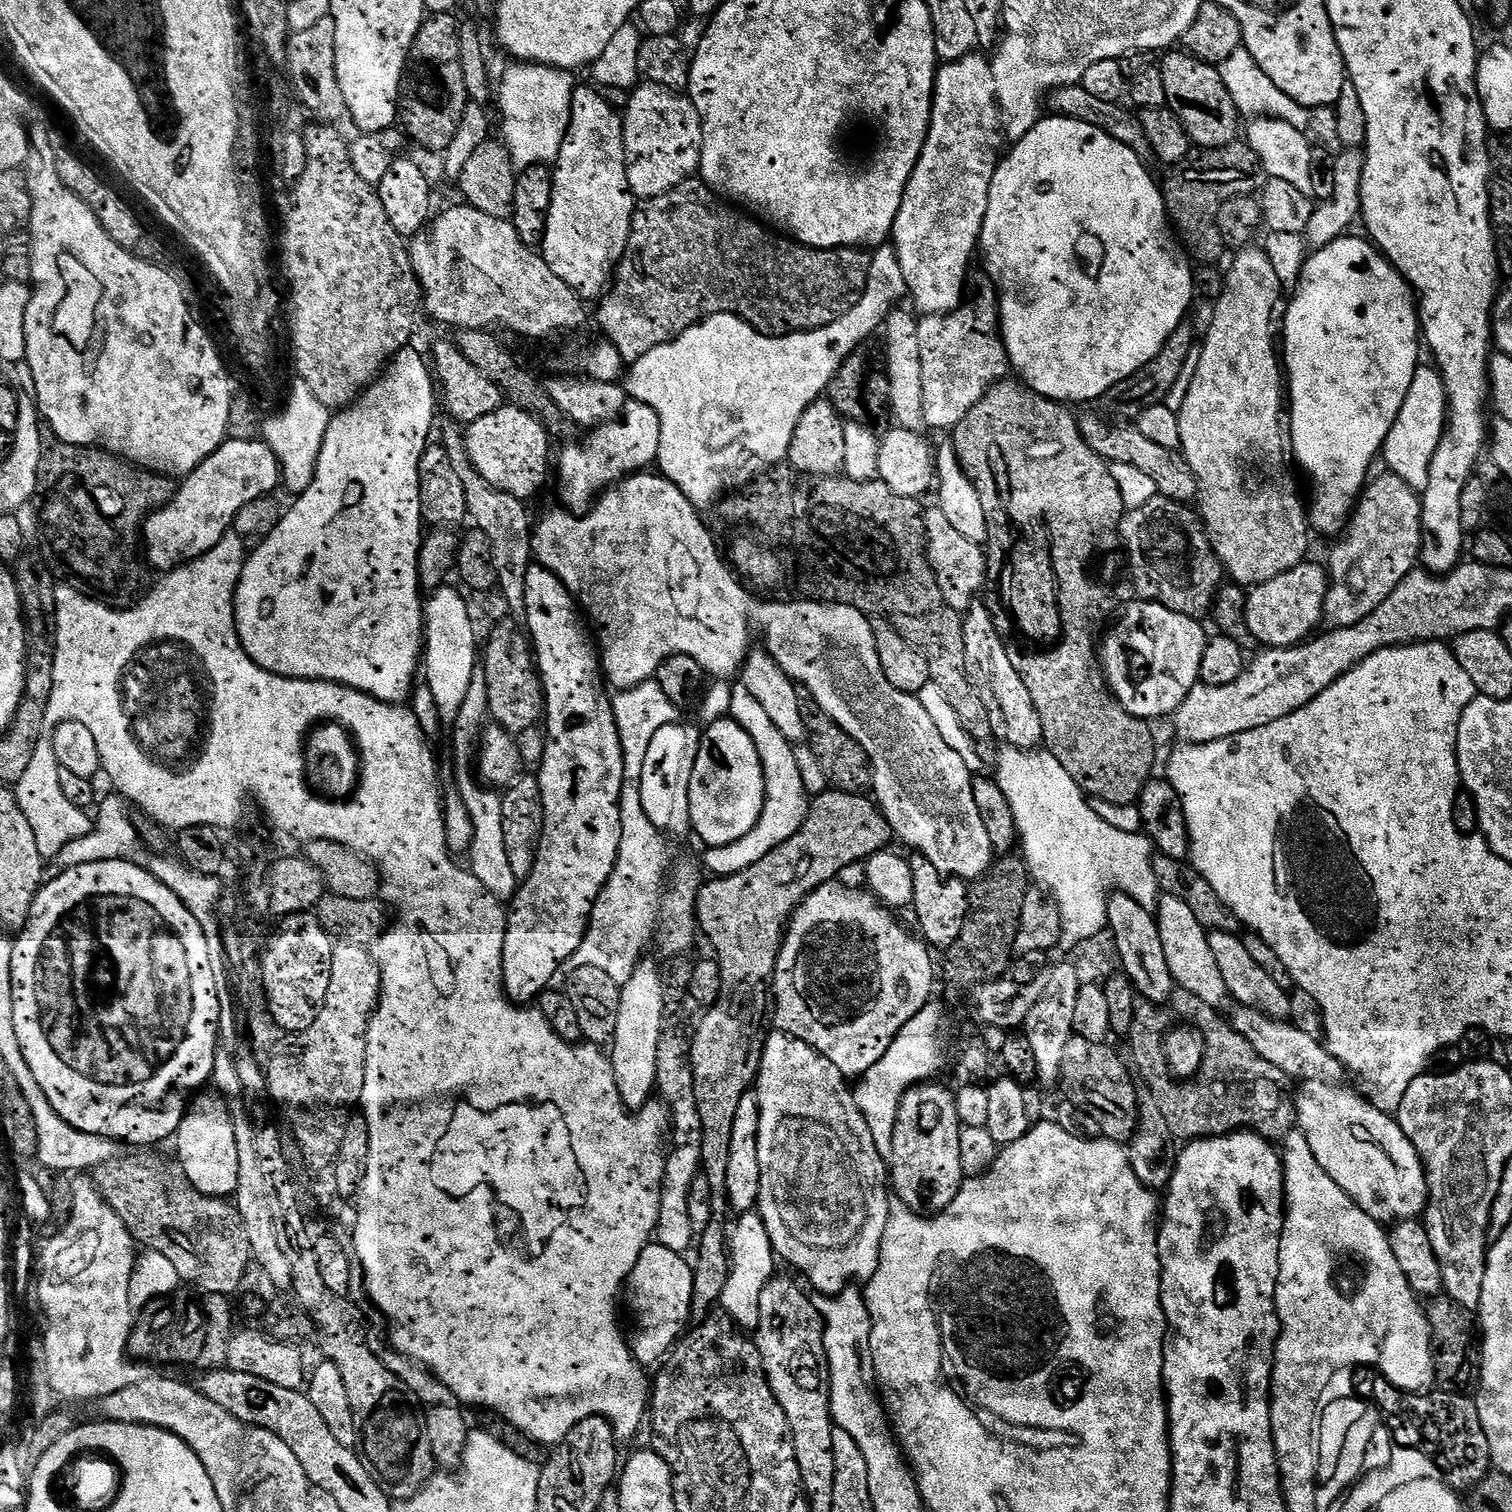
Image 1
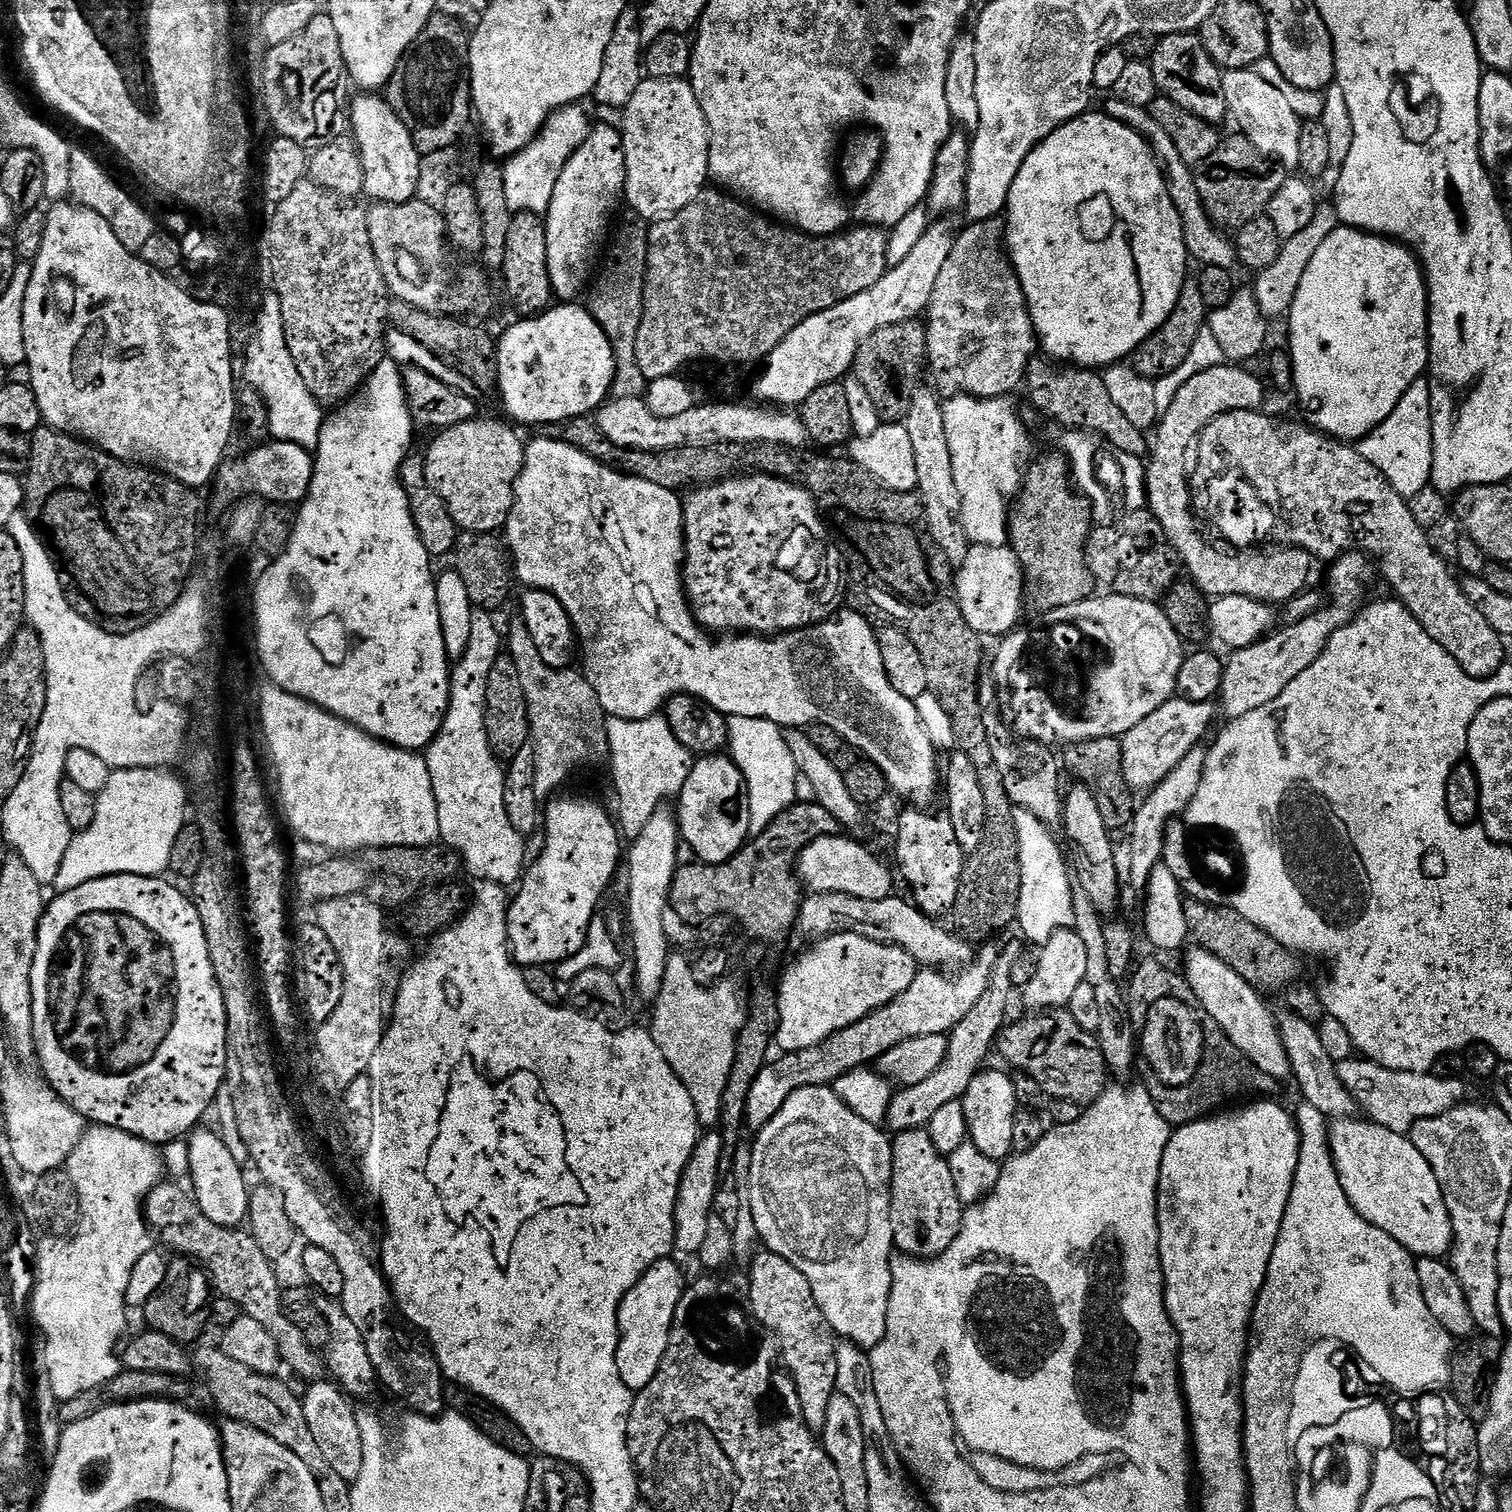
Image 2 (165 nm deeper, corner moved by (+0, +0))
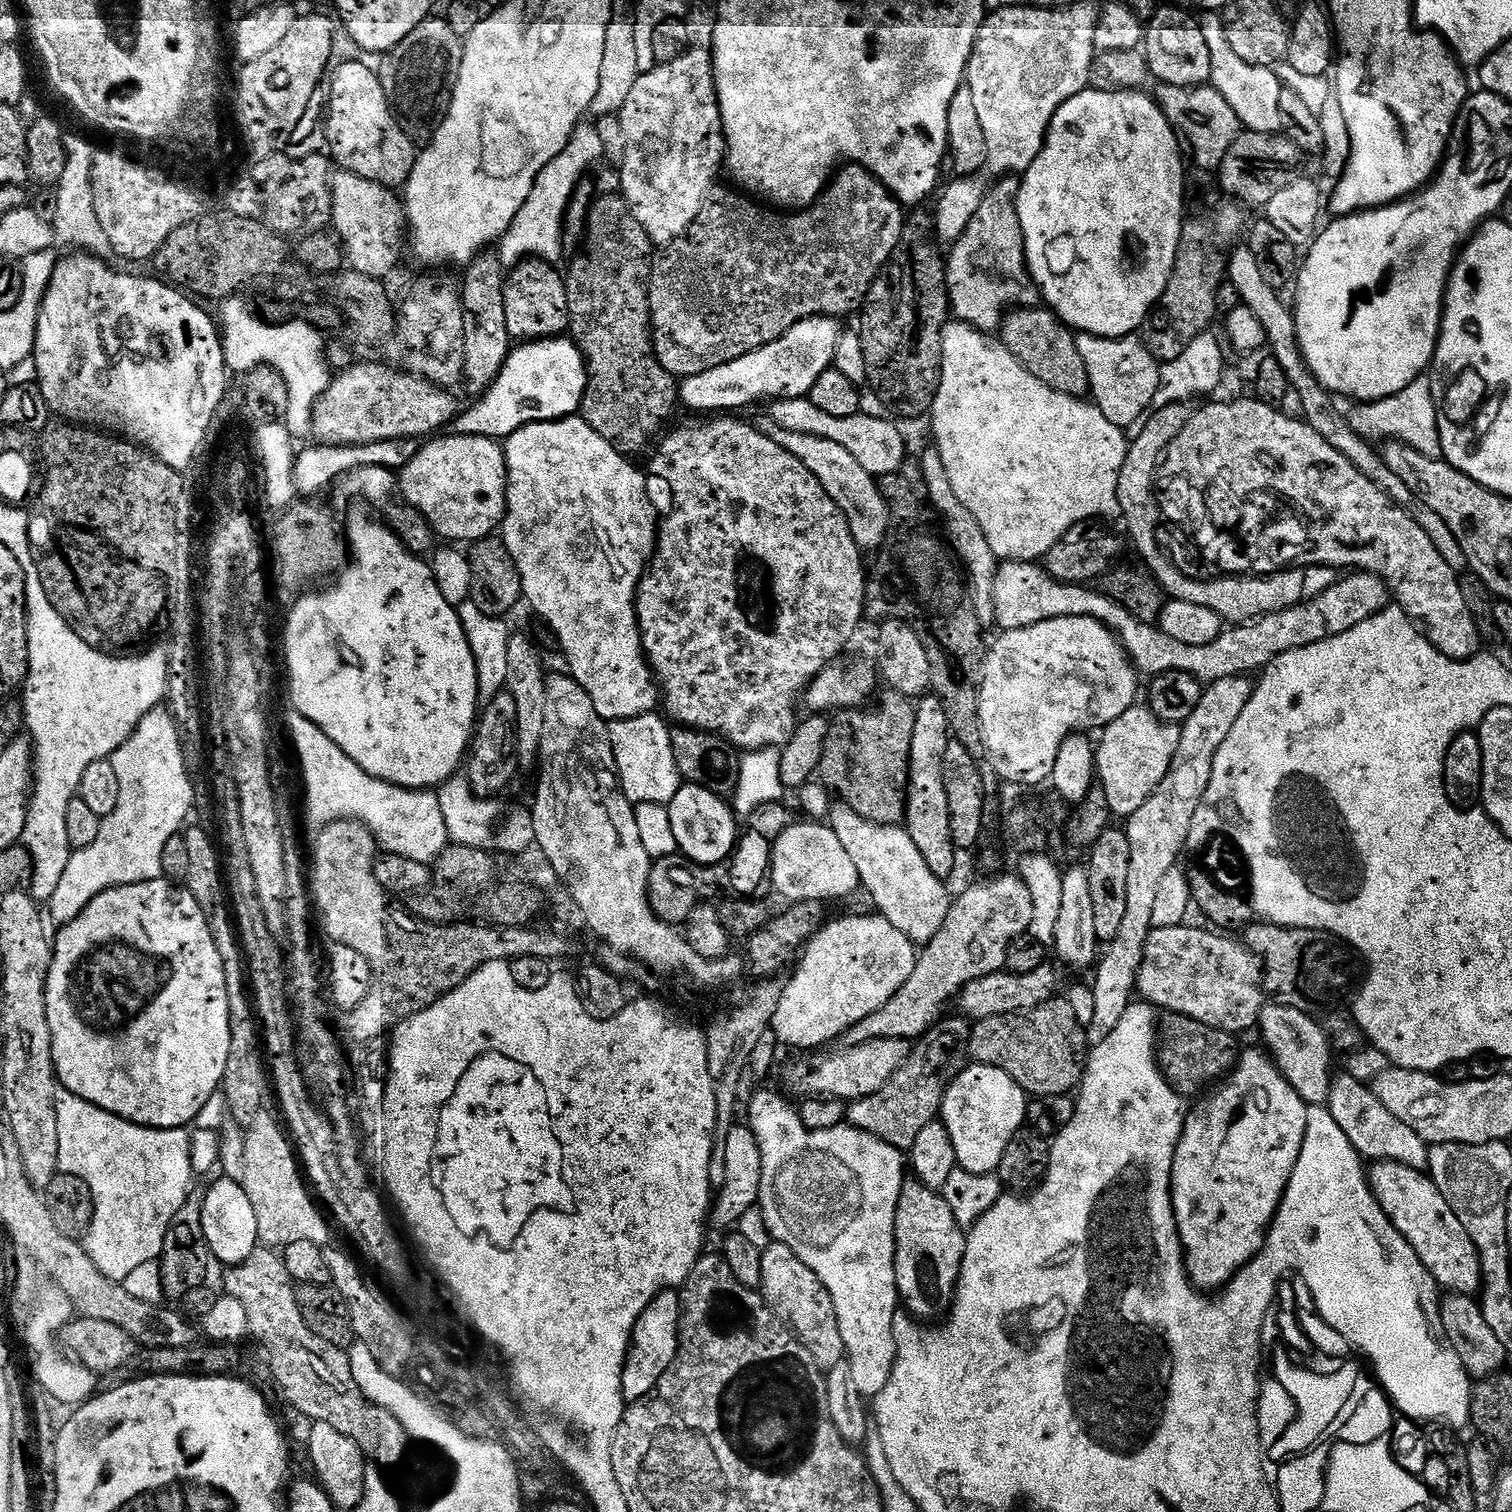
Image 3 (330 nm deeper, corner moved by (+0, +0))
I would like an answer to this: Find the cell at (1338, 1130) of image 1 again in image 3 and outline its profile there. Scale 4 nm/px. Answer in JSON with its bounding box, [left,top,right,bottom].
[1370,1160,1482,1296]

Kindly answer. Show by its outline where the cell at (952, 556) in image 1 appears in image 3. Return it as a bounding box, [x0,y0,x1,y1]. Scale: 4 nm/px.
[994,561,1390,686]

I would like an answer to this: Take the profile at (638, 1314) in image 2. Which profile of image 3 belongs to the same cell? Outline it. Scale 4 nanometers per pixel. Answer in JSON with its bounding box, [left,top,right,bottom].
[622,1290,680,1401]

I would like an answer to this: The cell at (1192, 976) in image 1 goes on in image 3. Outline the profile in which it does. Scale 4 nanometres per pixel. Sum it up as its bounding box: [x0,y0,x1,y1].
[1258,1002,1334,1106]

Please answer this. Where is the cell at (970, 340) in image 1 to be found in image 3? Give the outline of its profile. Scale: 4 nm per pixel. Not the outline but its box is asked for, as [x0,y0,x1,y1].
[946,174,1041,334]

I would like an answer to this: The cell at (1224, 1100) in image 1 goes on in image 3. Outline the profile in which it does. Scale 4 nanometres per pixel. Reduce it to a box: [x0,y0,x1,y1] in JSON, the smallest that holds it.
[1158,1015,1238,1098]

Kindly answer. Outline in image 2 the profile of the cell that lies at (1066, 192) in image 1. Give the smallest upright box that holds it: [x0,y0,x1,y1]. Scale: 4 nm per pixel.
[1006,110,1190,370]

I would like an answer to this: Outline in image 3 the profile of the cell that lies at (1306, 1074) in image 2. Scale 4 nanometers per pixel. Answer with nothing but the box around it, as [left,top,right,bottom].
[1326,1074,1429,1169]

